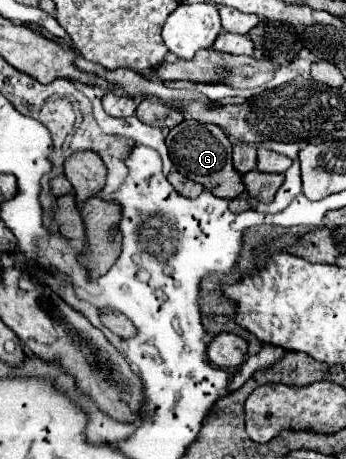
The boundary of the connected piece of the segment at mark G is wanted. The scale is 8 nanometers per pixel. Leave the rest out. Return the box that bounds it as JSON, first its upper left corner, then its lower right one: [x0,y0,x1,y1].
[165,120,245,198]

